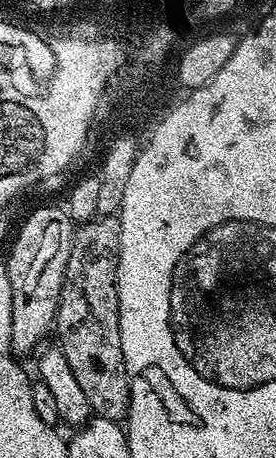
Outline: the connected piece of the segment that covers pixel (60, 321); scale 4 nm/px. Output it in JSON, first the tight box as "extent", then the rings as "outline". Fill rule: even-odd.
{"extent":[55,216,129,421],"outline":[[[97,216],[82,223],[74,231],[69,261],[61,287],[61,297],[55,321],[56,343],[71,365],[71,374],[79,381],[79,387],[87,397],[94,413],[108,420],[124,421],[129,415],[129,375],[123,358],[123,342],[119,338],[119,294],[117,293],[117,271],[121,253],[121,222],[117,216]]]}

